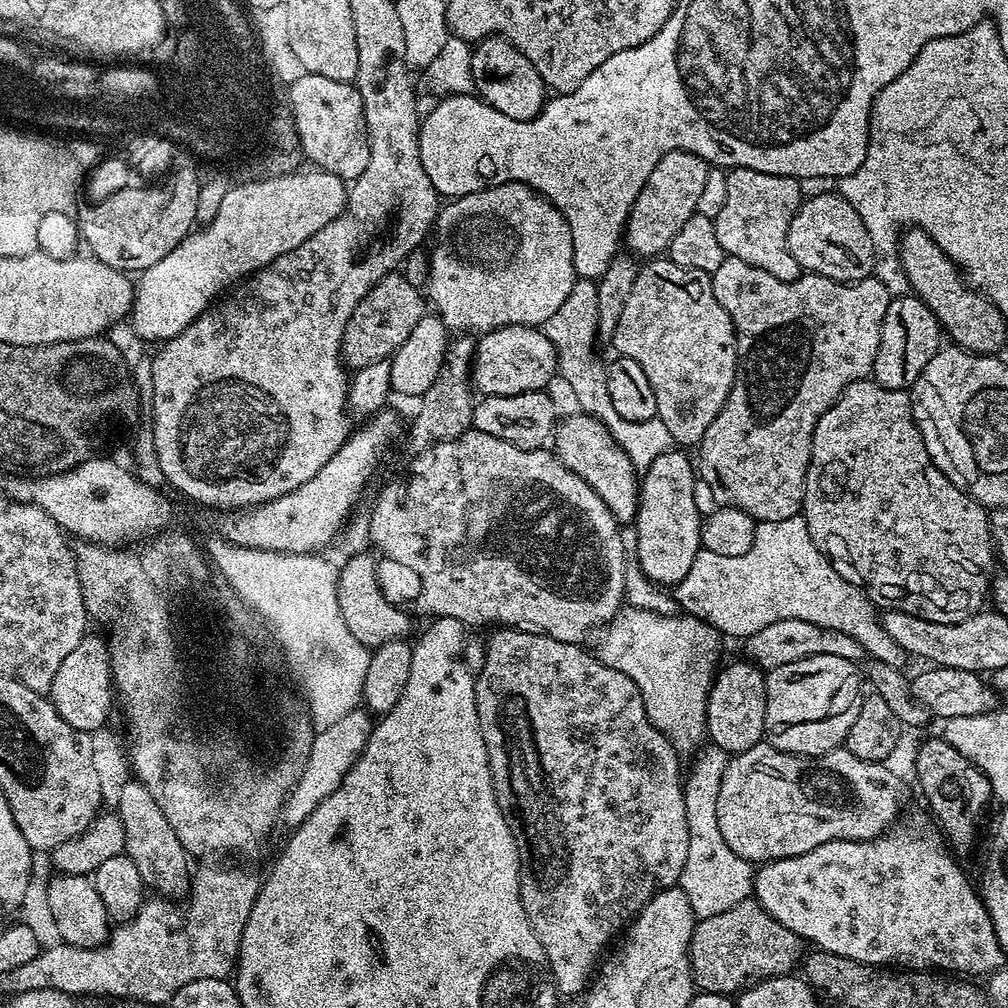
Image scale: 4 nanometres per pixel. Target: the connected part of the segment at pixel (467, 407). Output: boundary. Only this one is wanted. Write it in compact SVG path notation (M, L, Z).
M456 334L447 341L447 348L444 351L444 359L439 364L437 377L431 383L423 396L419 397L420 409L412 420L412 429L407 429L408 448L412 454L425 452L435 444L441 444L447 440L459 440L460 436L472 428L472 405L474 403L474 389L470 383L472 379L472 359L476 357L476 346L478 340L472 334Z

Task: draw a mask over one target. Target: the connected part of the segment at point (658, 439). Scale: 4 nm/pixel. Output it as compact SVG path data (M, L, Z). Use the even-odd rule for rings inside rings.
M577 279L576 285L570 290L570 298L550 314L550 318L542 326L546 338L556 345L556 360L559 371L564 372L568 384L572 387L574 395L580 399L580 404L585 413L596 417L608 428L610 435L615 438L616 443L626 455L632 460L632 465L637 470L643 470L651 466L658 454L669 451L672 439L657 418L648 420L644 424L635 424L624 420L618 414L618 410L612 408L608 397L608 370L605 361L596 357L596 344L598 337L596 327L598 326L598 290L595 280Z

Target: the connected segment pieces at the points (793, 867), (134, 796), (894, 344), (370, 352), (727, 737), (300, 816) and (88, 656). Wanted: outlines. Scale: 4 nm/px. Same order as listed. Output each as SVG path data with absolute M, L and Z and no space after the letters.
M908 820L905 824L897 823L884 835L876 836L873 840L831 840L814 850L806 850L806 854L798 854L785 860L774 860L759 865L754 872L754 898L774 919L782 922L782 926L794 930L794 934L798 934L801 940L815 946L819 951L838 954L842 958L854 958L863 964L895 966L900 970L917 972L939 970L944 974L959 974L964 978L976 978L972 976L987 978L998 969L1005 967L1006 953L1002 950L1002 946L994 934L990 914L980 900L979 891L974 887L973 881L971 884L964 877L963 870L956 865L957 857L950 851L943 835L935 827L932 828L927 828L924 824L916 825L914 821Z
M131 778L126 786L122 788L122 796L118 800L118 815L126 830L126 846L124 851L127 856L138 866L138 874L142 874L145 885L152 888L153 893L161 897L184 898L190 891L190 868L188 872L188 860L190 853L178 842L178 834L174 834L173 826L166 820L166 814L162 814L162 806L158 806L155 796L150 792L147 786L140 783L139 779Z
M896 294L888 301L878 338L878 354L871 357L870 376L895 392L911 389L926 362L942 347L942 329L932 311L914 294Z
M396 270L387 272L360 299L358 306L354 306L354 314L350 314L350 322L346 322L344 341L340 347L341 357L349 369L357 370L368 363L389 359L406 342L418 320L425 316L426 300L421 289L419 292L398 273Z
M751 662L721 667L708 694L707 739L715 747L729 754L743 754L753 751L759 740L765 739L764 693L765 673Z
M355 710L339 719L338 722L334 723L334 726L317 731L313 735L309 757L304 762L305 769L302 770L297 784L293 786L284 802L282 820L284 824L285 822L289 824L289 829L299 828L300 823L307 816L314 814L314 810L318 810L318 806L323 800L330 798L330 794L334 794L334 790L338 790L338 786L345 776L352 771L354 762L362 754L362 750L372 734L373 727L373 717L367 711Z
M85 634L82 642L62 662L58 674L54 676L50 699L58 714L79 733L96 732L109 723L108 715L114 704L114 683L112 677L112 657L109 645L100 636Z

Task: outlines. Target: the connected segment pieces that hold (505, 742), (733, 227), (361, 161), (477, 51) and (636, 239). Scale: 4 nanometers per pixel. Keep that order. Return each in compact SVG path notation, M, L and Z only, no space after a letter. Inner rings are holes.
M527 630L493 632L496 633L488 644L488 657L484 660L484 669L476 676L476 705L480 729L488 747L496 797L520 848L520 862L523 868L520 893L522 904L526 906L526 918L530 918L530 926L534 926L534 934L538 934L538 942L542 942L542 950L546 950L546 958L552 967L552 978L556 982L557 993L565 997L572 996L575 992L583 993L589 987L590 977L601 959L600 951L612 939L615 941L625 925L635 920L637 914L662 889L675 888L680 883L680 875L686 866L686 850L690 850L690 830L686 822L682 768L680 772L682 756L672 741L648 720L642 694L626 674L601 664L593 653L591 656L588 652L580 652L576 660L568 660L578 651L577 645L566 644L558 647L553 636L541 636L538 632Z
M734 168L726 176L726 200L722 202L722 210L715 216L718 242L722 242L725 257L733 256L748 262L752 266L761 267L778 280L799 280L802 269L798 262L794 262L794 254L788 249L788 231L794 214L800 209L802 195L800 196L801 181L792 176L779 176L766 174L749 168Z
M305 74L291 84L286 97L292 108L298 144L316 163L313 165L317 169L334 173L345 182L358 179L362 170L366 170L366 162L370 162L370 146L362 98L355 83Z
M488 36L475 45L471 57L472 87L485 104L515 120L529 120L543 110L546 103L544 79L512 41L502 36Z
M682 150L668 152L656 163L647 185L636 196L622 237L633 257L656 258L667 253L668 243L678 230L682 230L682 222L697 215L698 197L702 194L709 171L710 165L706 161L693 152Z

